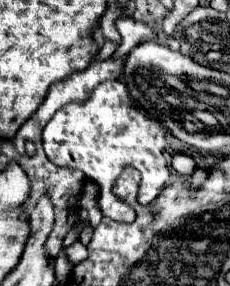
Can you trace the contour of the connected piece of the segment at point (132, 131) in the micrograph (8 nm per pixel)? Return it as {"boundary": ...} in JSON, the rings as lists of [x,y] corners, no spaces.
{"boundary":[[[103,81],[91,95],[87,101],[83,103],[69,103],[65,105],[61,111],[57,111],[53,115],[53,119],[45,125],[43,129],[43,149],[47,153],[47,157],[61,167],[73,167],[85,173],[85,177],[95,183],[99,187],[99,207],[101,213],[113,221],[121,221],[121,223],[131,223],[135,219],[133,209],[123,203],[119,197],[113,195],[111,187],[113,181],[119,177],[119,173],[123,171],[123,167],[135,167],[141,173],[141,185],[139,185],[139,203],[151,203],[159,191],[165,187],[167,179],[169,179],[169,169],[167,169],[167,161],[163,157],[165,153],[165,133],[167,129],[153,117],[149,117],[145,111],[137,109],[131,99],[129,99],[129,91],[121,81]]]}

